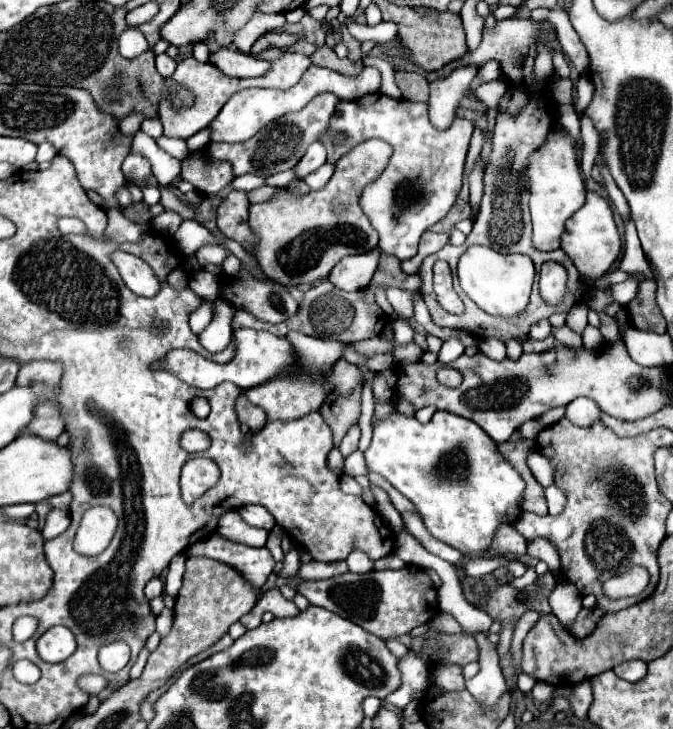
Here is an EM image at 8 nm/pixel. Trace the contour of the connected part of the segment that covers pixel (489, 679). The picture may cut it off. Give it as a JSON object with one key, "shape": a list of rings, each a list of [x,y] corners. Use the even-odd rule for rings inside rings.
{"shape":[[[473,633],[479,647],[479,673],[467,681],[467,691],[483,705],[493,707],[497,699],[507,691],[505,677],[499,667],[499,657],[495,647],[489,647],[487,633]]]}

